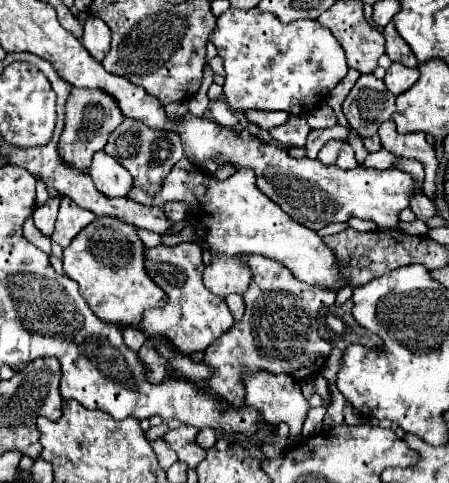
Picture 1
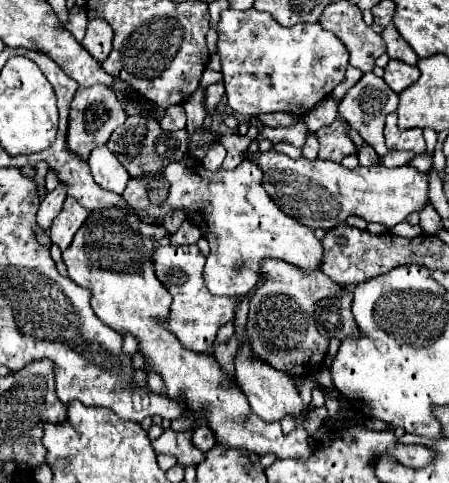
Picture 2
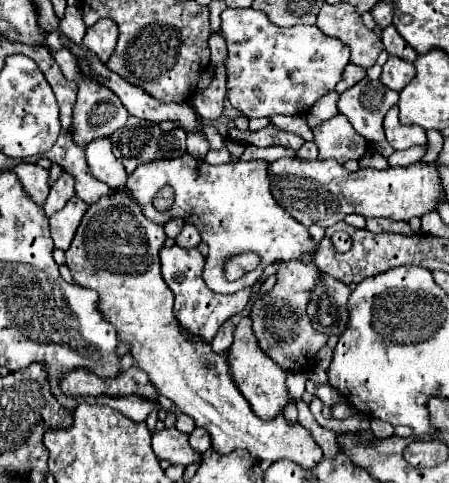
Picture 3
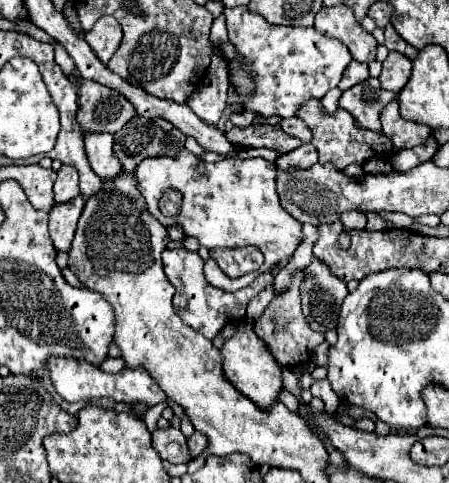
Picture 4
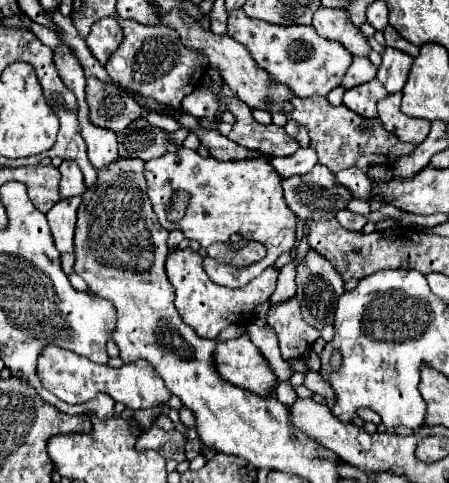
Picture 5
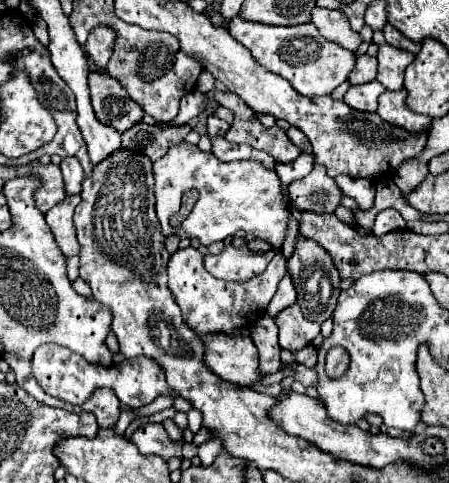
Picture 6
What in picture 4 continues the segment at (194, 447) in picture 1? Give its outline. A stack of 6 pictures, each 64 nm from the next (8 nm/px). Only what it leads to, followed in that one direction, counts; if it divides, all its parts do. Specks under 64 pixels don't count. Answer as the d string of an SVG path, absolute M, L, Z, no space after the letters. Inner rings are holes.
M156 428L152 432L152 448L160 454L162 460L168 460L172 464L190 462L186 436L178 428L168 428L168 430Z

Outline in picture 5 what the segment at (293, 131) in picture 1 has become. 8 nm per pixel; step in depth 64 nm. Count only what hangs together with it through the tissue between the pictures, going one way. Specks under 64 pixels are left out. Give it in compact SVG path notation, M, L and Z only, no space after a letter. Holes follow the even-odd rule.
M224 98L226 108L236 116L228 138L250 150L260 150L270 156L292 156L300 146L294 138L284 134L280 126L264 126L252 118L252 110L238 98Z

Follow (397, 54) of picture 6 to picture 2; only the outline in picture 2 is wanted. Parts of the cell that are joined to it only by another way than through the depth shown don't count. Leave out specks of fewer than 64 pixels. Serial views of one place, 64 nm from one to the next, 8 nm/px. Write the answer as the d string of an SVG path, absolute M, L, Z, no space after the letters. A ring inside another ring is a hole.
M390 60L388 66L384 68L384 82L396 92L400 94L404 88L408 88L412 82L416 82L420 78L420 70L416 66L404 64L400 60Z

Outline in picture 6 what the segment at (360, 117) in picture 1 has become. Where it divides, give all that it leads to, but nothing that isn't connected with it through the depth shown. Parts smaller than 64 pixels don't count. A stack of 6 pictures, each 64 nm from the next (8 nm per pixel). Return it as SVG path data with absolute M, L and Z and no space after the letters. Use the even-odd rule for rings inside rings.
M368 82L368 84L360 84L360 86L350 86L346 96L344 96L344 102L356 110L362 110L362 112L374 112L376 110L376 102L378 102L378 96L384 92L386 88L380 84L380 82Z

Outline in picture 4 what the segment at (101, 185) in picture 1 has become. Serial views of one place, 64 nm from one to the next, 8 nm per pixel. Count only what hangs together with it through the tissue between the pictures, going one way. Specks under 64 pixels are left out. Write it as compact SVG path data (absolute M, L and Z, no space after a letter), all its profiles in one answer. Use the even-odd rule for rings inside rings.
M86 132L86 156L90 160L92 170L102 178L112 178L122 172L122 164L114 154L114 138L112 134Z

